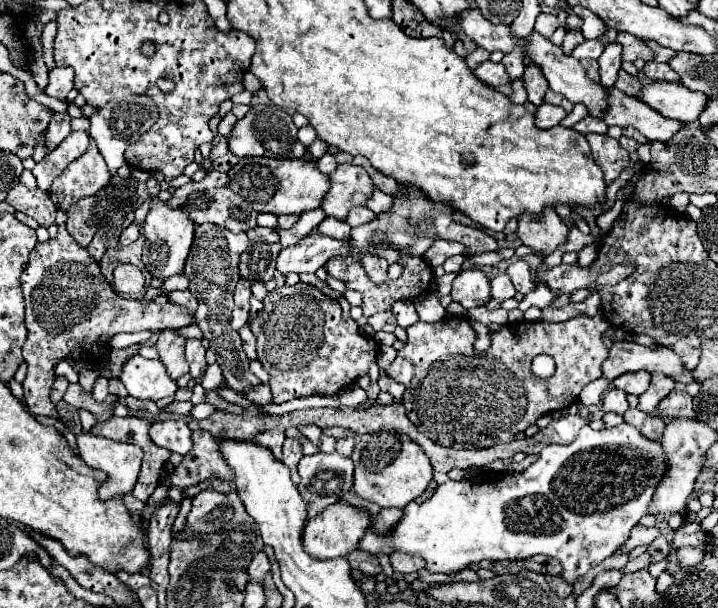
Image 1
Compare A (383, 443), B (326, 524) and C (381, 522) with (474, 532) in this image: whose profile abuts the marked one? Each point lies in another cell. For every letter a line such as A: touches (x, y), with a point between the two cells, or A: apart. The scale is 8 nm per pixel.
A: touches (408, 503)
B: touches (361, 539)
C: touches (391, 527)

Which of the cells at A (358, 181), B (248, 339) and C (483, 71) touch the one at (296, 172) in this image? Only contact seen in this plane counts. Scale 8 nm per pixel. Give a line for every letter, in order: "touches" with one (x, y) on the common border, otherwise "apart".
A: touches (324, 192)
B: apart
C: apart

